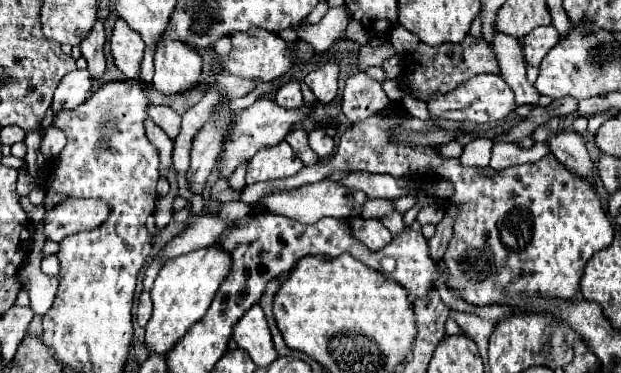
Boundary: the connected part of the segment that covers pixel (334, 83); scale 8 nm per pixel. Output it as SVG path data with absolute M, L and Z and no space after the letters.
M330 55L322 61L322 65L318 65L316 71L310 71L304 77L304 83L308 85L308 89L314 93L314 97L322 105L328 105L330 101L336 99L336 95L338 95L338 73L340 73L338 61L334 59L334 55Z

